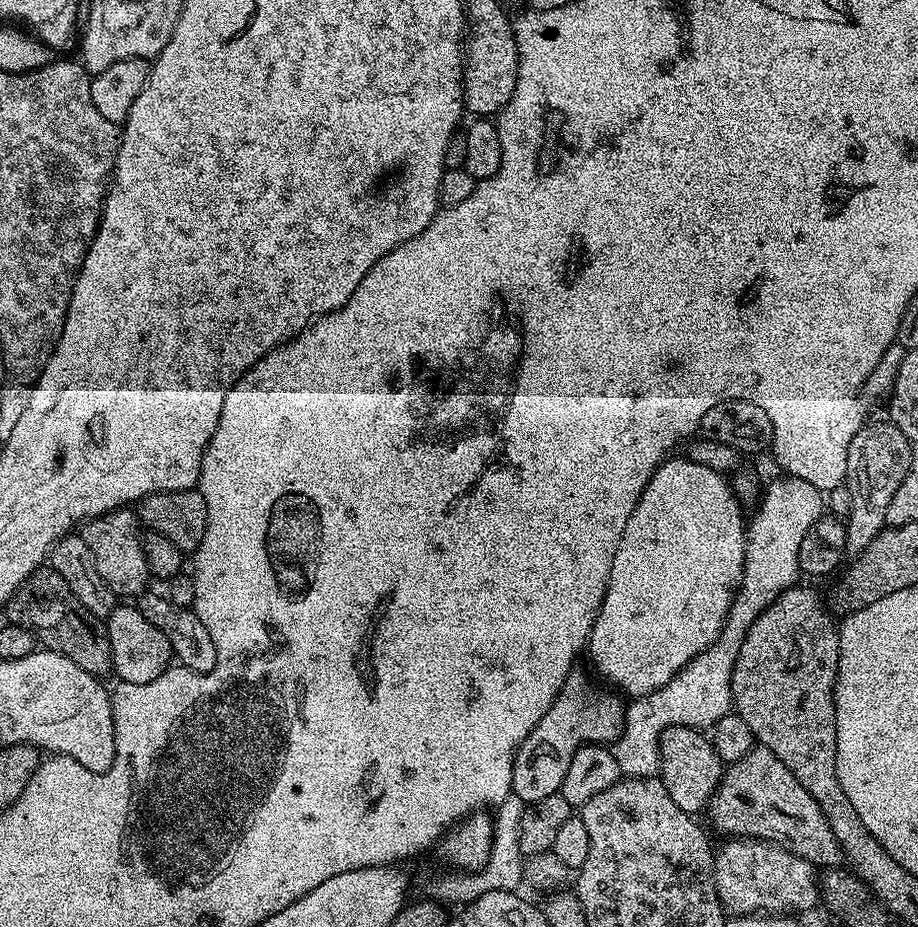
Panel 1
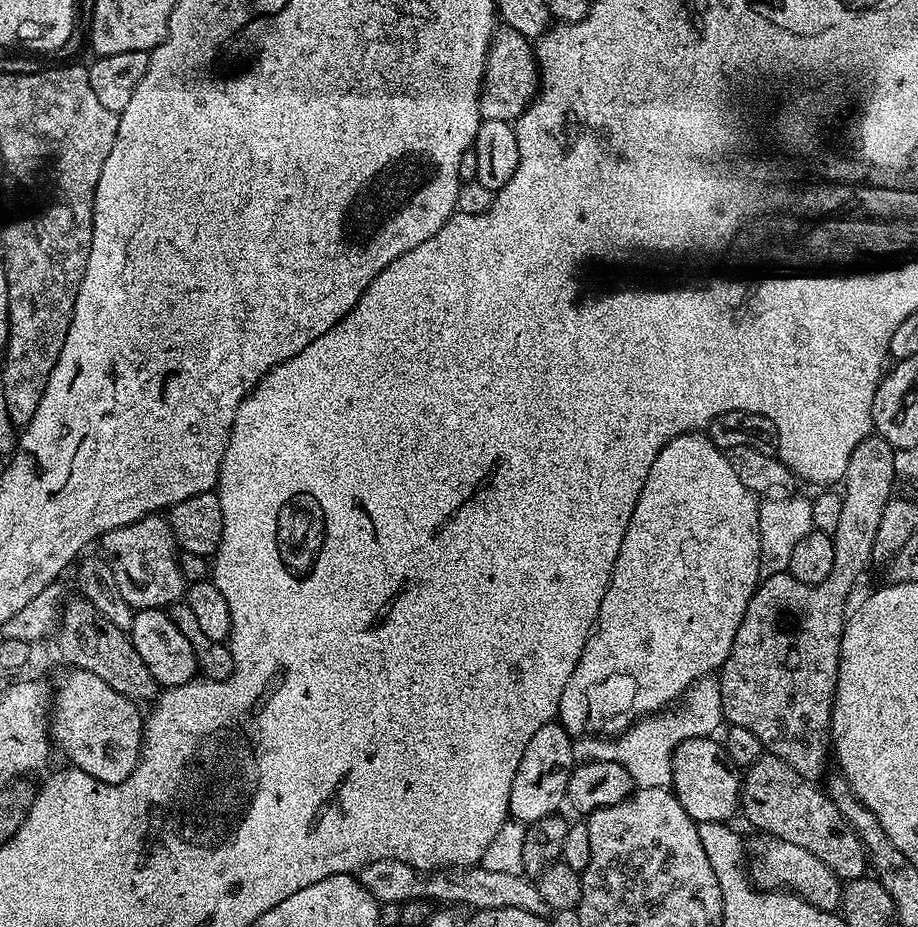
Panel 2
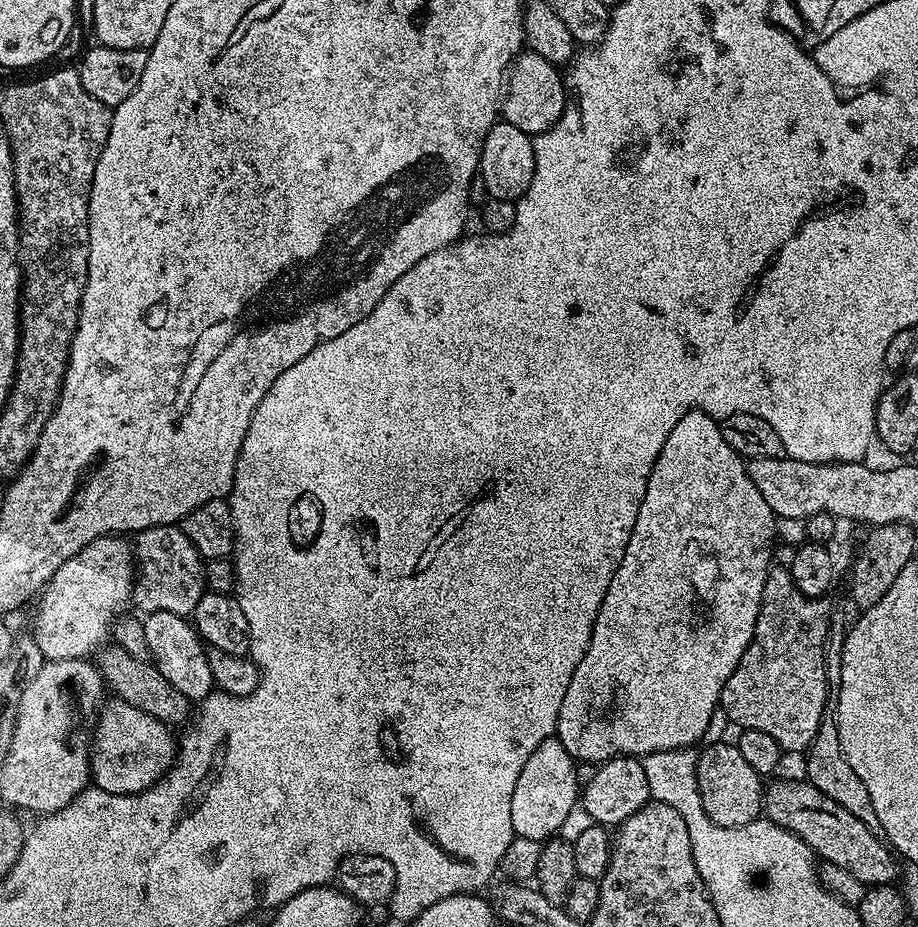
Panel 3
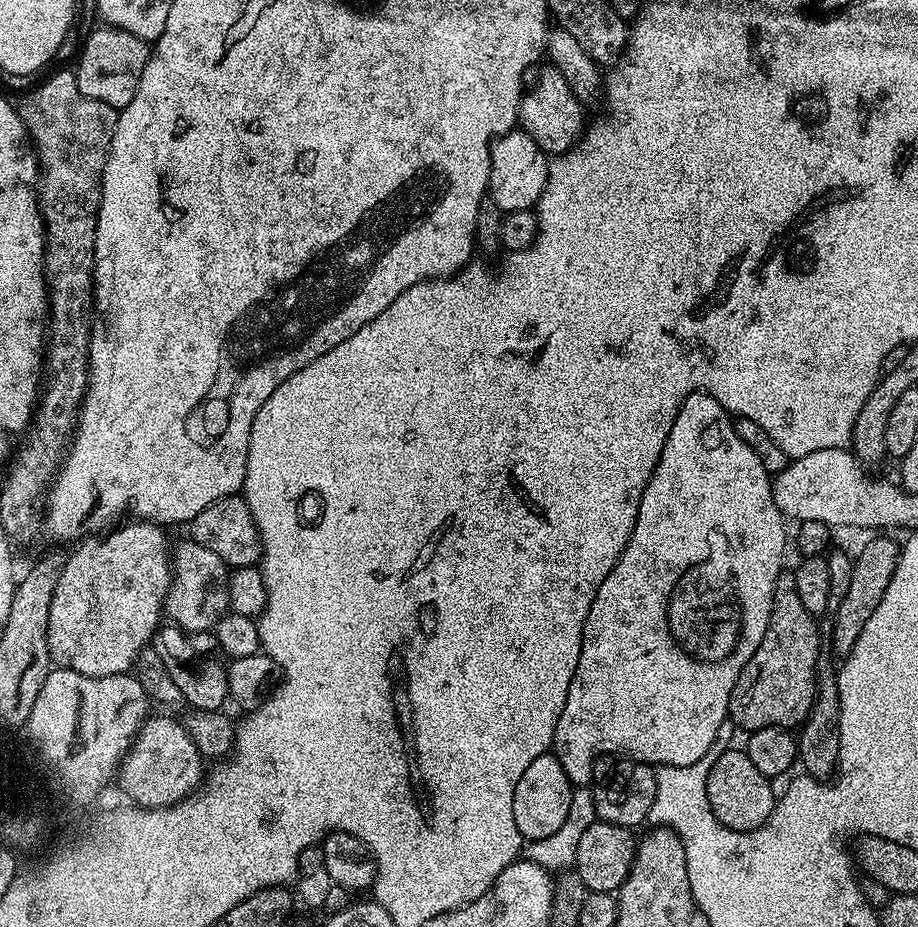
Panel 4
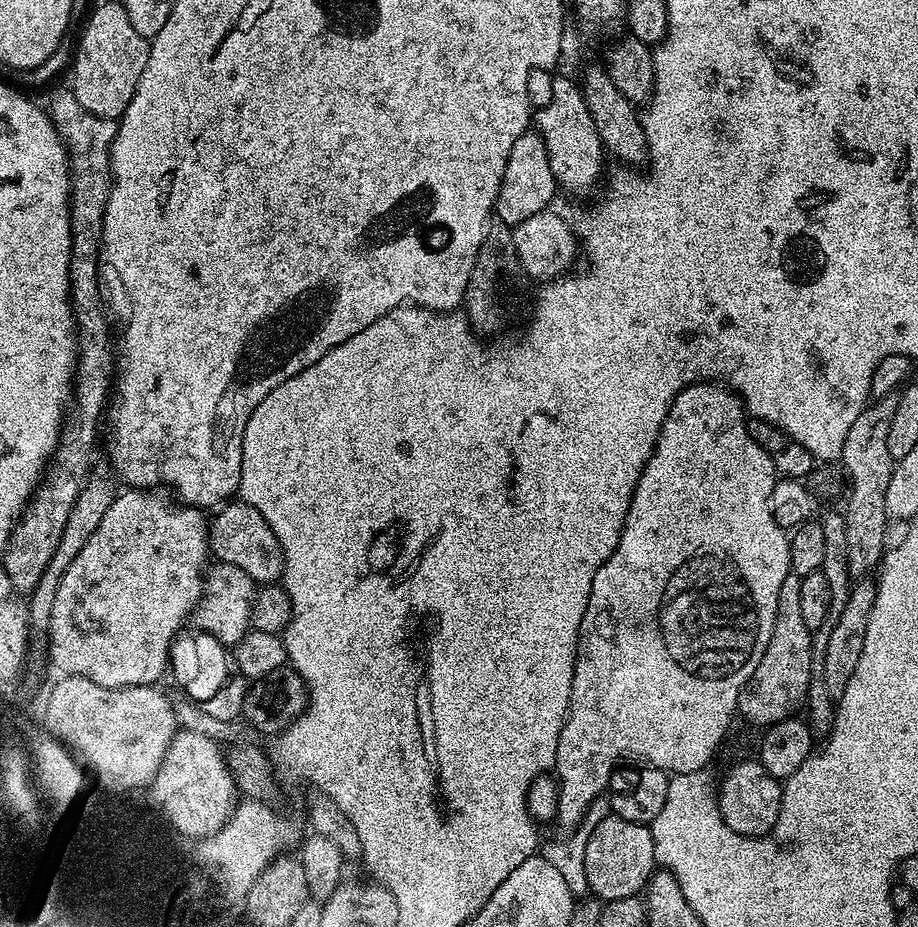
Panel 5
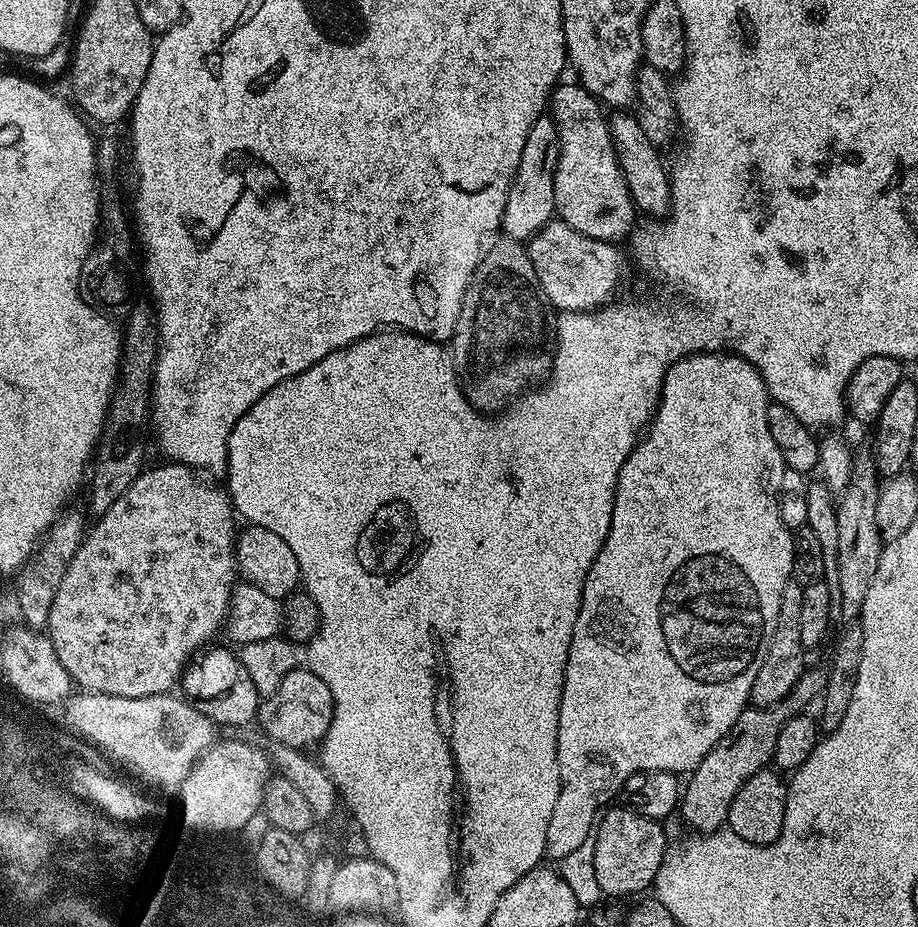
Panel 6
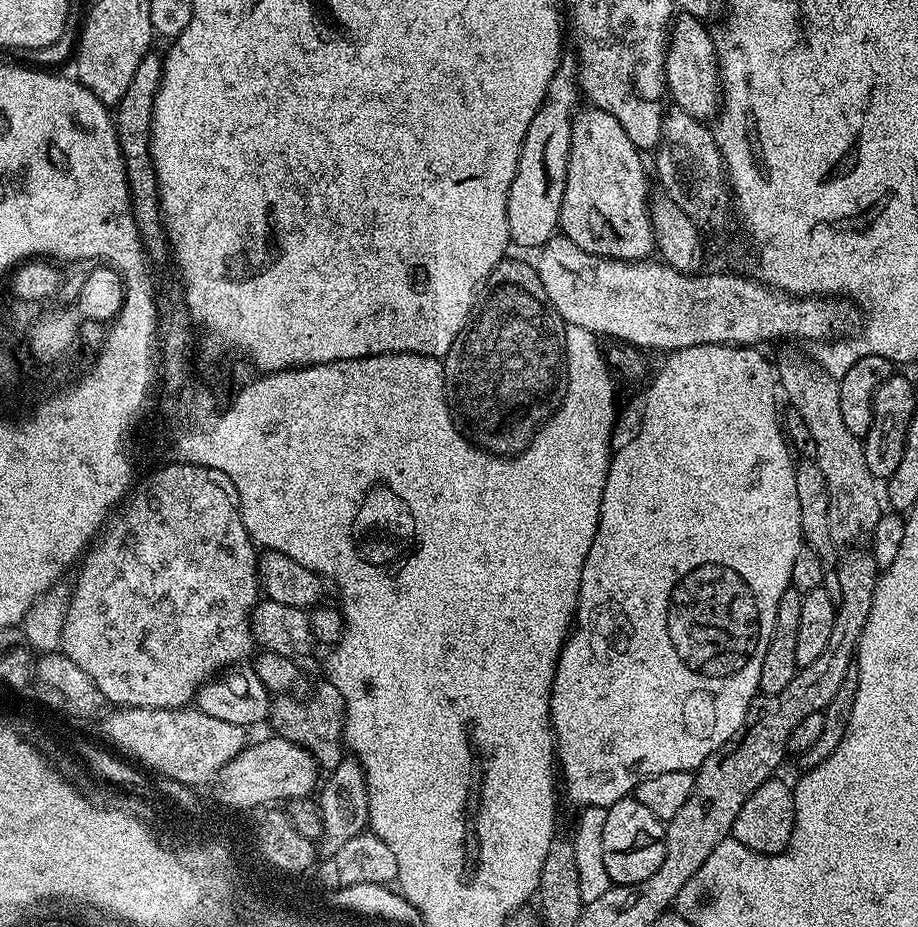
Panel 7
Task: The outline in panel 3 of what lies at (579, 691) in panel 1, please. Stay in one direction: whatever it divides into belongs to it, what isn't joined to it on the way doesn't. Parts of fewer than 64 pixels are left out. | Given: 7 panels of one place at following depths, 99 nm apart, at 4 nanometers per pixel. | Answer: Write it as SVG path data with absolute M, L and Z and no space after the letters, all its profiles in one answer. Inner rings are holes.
M555 738L543 740L526 758L518 782L514 782L514 798L510 798L512 830L515 835L541 842L553 839L556 832L565 827L570 818L570 810L578 803L582 786L576 781L576 764L572 755L564 749L562 742Z

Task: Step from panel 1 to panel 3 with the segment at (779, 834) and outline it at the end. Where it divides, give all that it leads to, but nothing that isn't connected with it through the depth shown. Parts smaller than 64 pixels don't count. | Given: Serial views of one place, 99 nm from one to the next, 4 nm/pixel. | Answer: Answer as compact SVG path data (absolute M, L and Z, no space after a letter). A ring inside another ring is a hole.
M773 779L773 784L769 783L764 790L763 815L778 826L793 832L802 842L806 842L806 846L810 846L823 863L850 870L850 874L854 874L858 882L866 886L892 884L895 876L896 879L898 876L897 857L893 849L877 833L870 831L861 820L854 818L850 810L826 798L826 794L819 792L807 779L799 779Z

